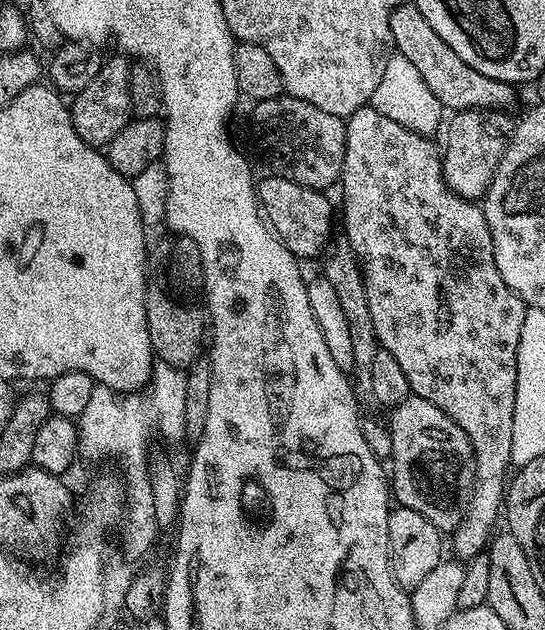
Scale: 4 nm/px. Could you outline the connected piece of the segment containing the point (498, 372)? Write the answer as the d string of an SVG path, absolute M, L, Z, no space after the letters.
M365 106L357 110L353 116L347 117L344 125L346 130L346 154L344 155L344 165L342 166L342 174L338 181L338 188L344 191L344 232L348 244L354 250L354 254L360 263L360 269L364 275L364 285L366 286L366 302L370 306L370 322L374 322L374 334L378 341L379 347L394 356L395 361L402 366L402 371L406 374L406 382L409 383L411 388L411 395L421 396L430 402L434 402L434 406L438 406L438 410L442 410L448 415L451 420L458 422L458 426L462 426L462 430L466 434L466 438L470 438L470 446L474 452L476 459L476 481L472 487L472 494L468 497L468 505L464 507L464 517L458 522L458 526L450 533L450 552L455 559L461 562L469 562L474 559L476 555L483 553L487 549L493 535L494 529L492 527L496 524L496 519L501 519L502 516L502 501L506 495L506 481L509 479L510 465L512 464L511 458L511 435L514 434L514 398L516 397L516 359L518 358L518 342L522 334L522 322L524 321L524 314L526 305L523 300L518 298L518 294L514 294L514 290L510 290L510 286L506 286L506 282L502 282L502 274L498 274L498 266L494 262L494 242L490 238L490 226L484 217L484 209L479 203L467 200L465 196L459 196L457 192L453 192L448 187L448 183L444 181L444 162L442 159L441 149L438 147L435 139L424 136L421 132L414 130L406 130L406 126L398 126L398 122L394 122L390 118L386 118L386 114L378 114L378 110L374 110L371 106Z

